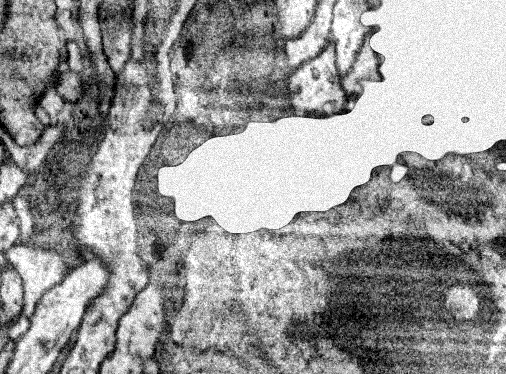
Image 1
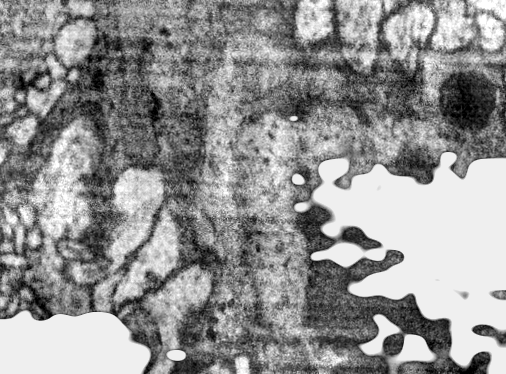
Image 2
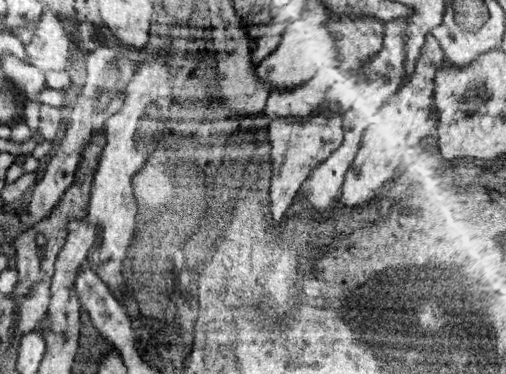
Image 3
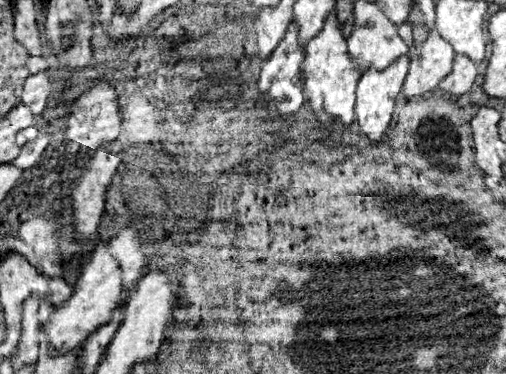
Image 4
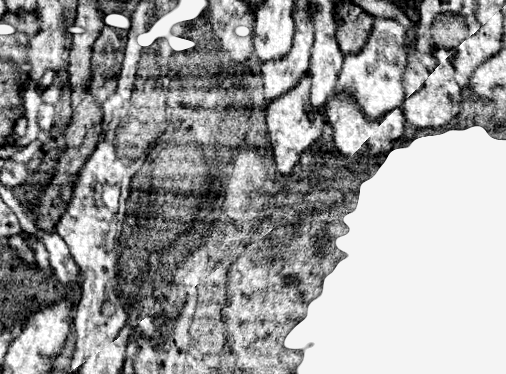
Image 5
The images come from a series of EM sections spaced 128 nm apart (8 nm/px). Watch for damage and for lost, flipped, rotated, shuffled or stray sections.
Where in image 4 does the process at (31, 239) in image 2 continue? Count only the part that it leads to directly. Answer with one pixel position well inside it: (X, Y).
(28, 345)

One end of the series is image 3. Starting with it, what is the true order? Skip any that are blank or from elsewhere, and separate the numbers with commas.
3, 5, 1, 4, 2

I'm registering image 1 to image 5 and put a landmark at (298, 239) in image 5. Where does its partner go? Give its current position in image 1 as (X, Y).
(284, 251)

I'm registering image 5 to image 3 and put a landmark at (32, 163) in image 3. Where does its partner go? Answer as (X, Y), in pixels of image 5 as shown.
(10, 167)

